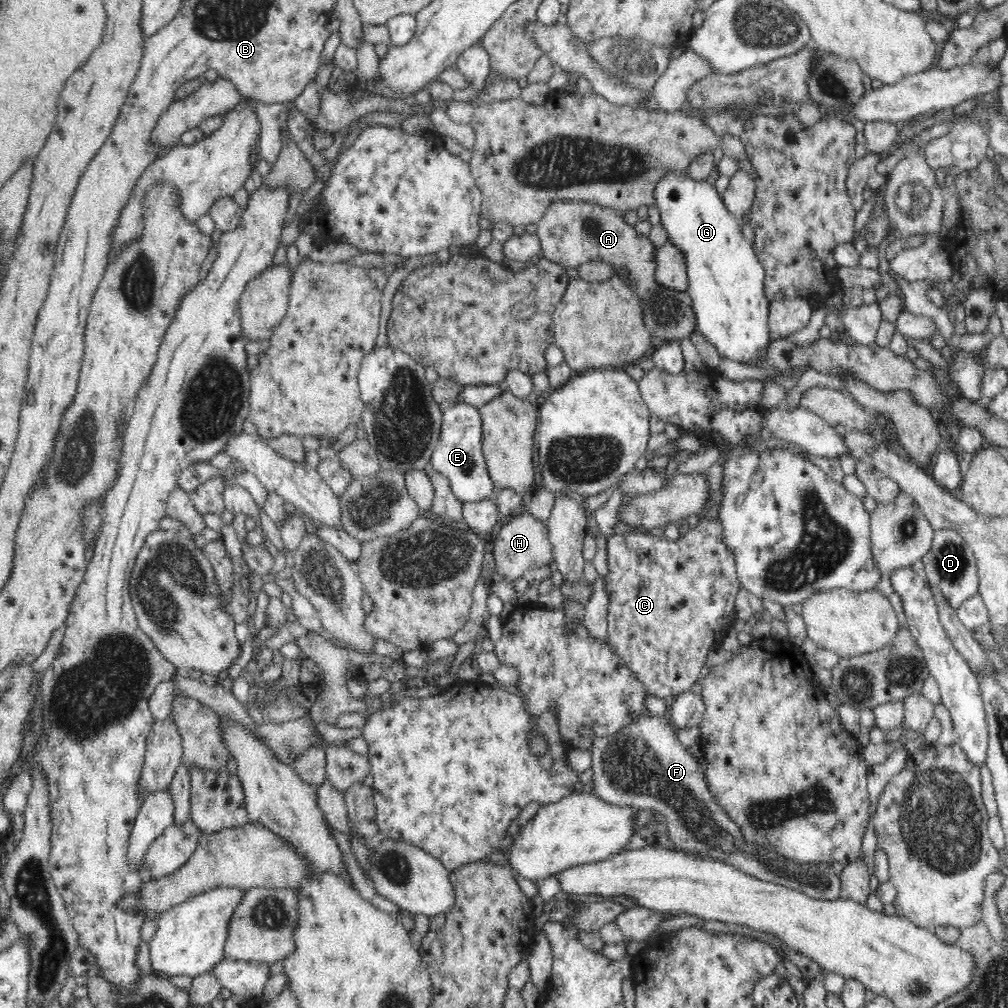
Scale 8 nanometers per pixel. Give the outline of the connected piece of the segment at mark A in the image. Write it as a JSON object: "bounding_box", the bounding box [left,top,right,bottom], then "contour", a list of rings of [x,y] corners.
{"bounding_box":[537,201,696,342],"contour":[[[564,201],[552,204],[537,223],[540,255],[566,268],[578,269],[592,261],[607,263],[620,271],[620,278],[630,282],[641,298],[645,328],[651,337],[678,342],[689,338],[696,330],[695,311],[687,292],[660,287],[655,280],[656,250],[649,238],[636,235],[635,229],[623,220],[614,209],[604,208],[595,202]]]}

